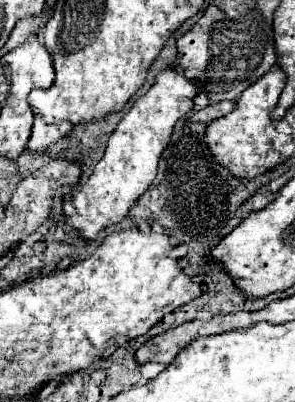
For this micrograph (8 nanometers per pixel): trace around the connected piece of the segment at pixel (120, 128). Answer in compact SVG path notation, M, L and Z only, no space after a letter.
M177 67L163 69L157 75L155 85L135 101L133 109L117 125L103 159L95 165L87 183L73 189L63 189L67 233L77 233L85 241L93 241L101 229L115 225L127 217L133 203L153 183L159 157L171 139L173 125L193 109L193 97L199 93L197 87L199 85L195 81L189 81Z

